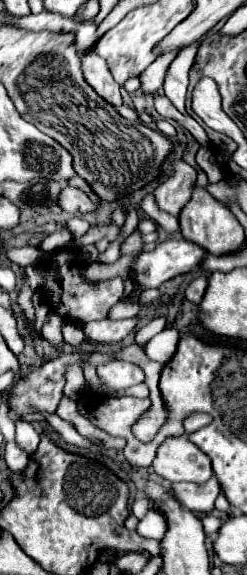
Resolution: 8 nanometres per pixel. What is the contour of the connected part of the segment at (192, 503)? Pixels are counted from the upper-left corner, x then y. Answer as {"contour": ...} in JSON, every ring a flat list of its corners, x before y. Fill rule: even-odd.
{"contour":[[216,477,202,485,194,483,172,483,172,493,178,497,178,501,196,513,212,513,214,501,220,495,220,483]]}

